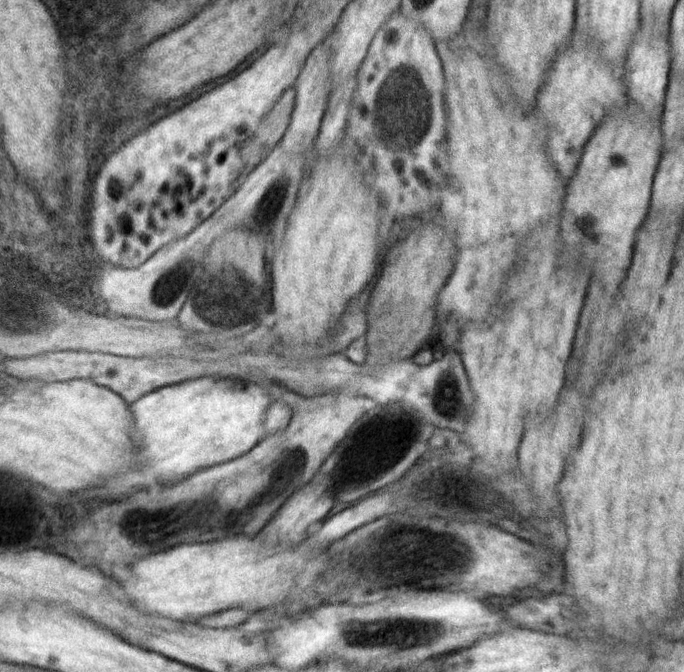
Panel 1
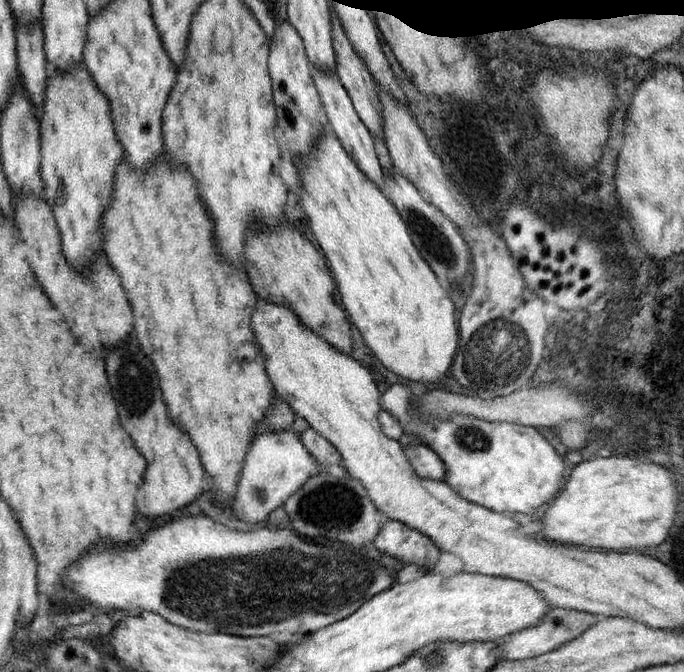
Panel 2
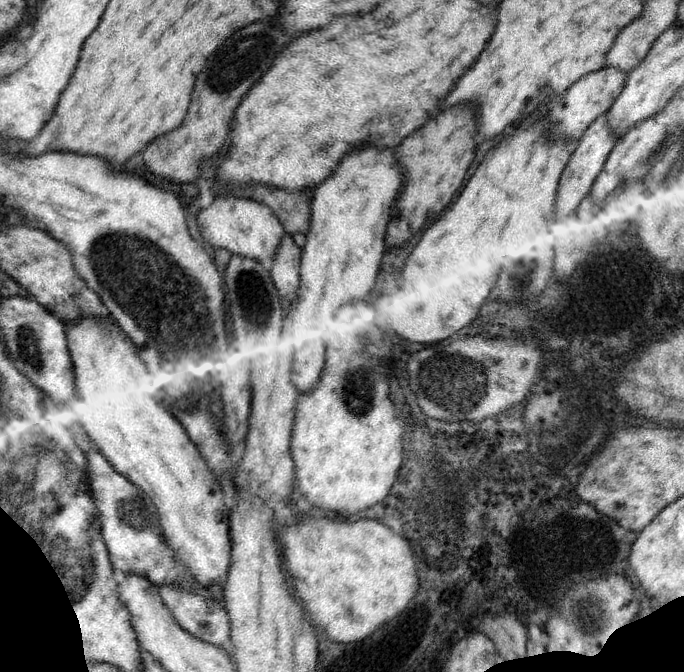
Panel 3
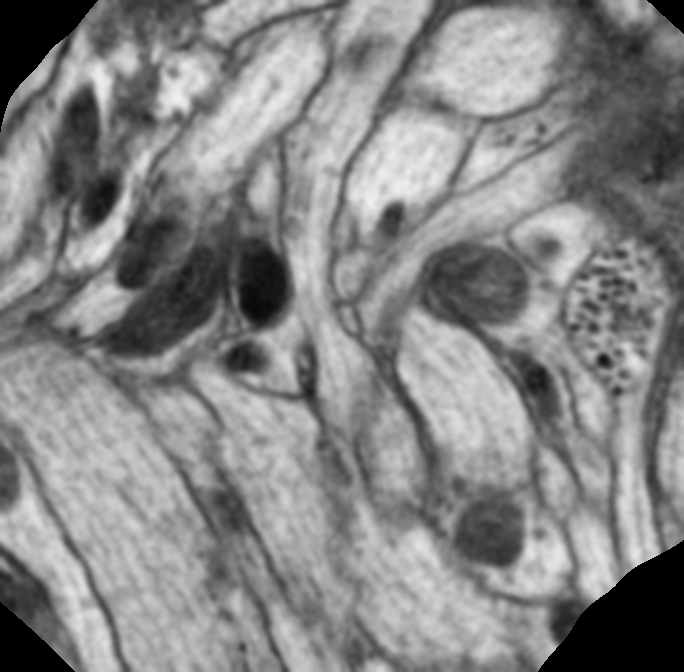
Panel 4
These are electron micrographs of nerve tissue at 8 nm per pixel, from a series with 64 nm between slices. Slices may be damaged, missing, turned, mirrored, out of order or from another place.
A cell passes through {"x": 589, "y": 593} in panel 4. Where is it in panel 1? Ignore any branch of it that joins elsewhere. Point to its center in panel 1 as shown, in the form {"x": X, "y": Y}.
{"x": 349, "y": 44}

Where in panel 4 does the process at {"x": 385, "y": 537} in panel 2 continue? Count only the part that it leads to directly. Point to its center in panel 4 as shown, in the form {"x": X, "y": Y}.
{"x": 262, "y": 197}

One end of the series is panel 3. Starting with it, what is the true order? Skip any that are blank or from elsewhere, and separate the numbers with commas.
3, 2, 4, 1

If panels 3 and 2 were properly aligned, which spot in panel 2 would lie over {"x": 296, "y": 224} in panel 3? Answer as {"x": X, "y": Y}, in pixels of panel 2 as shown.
{"x": 288, "y": 419}

